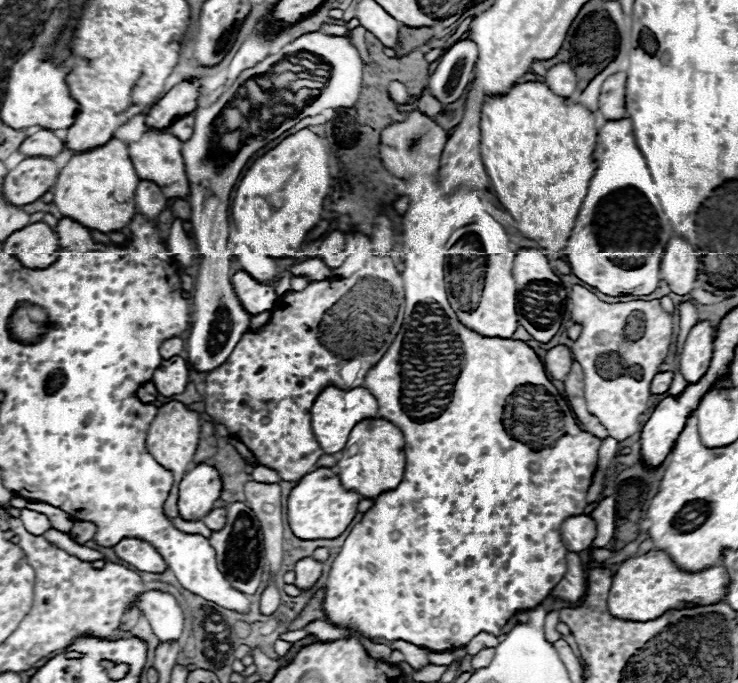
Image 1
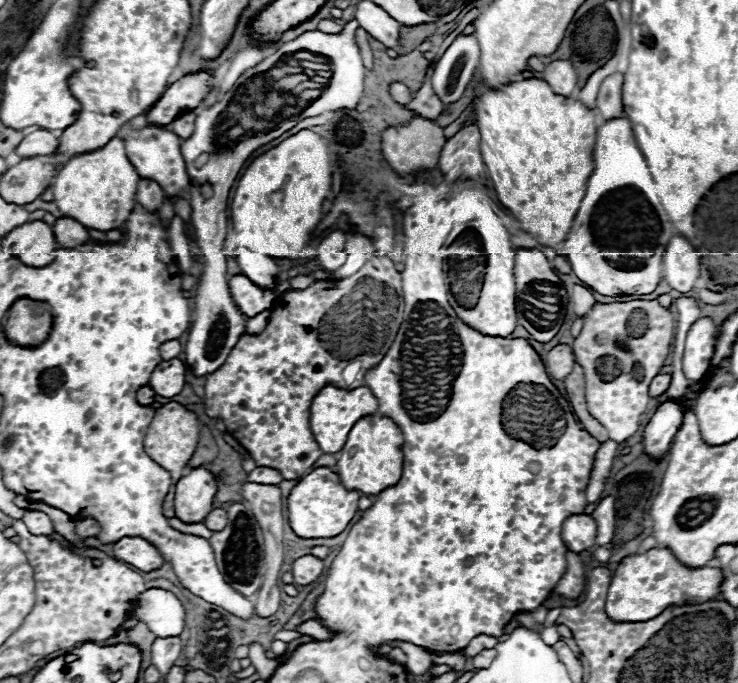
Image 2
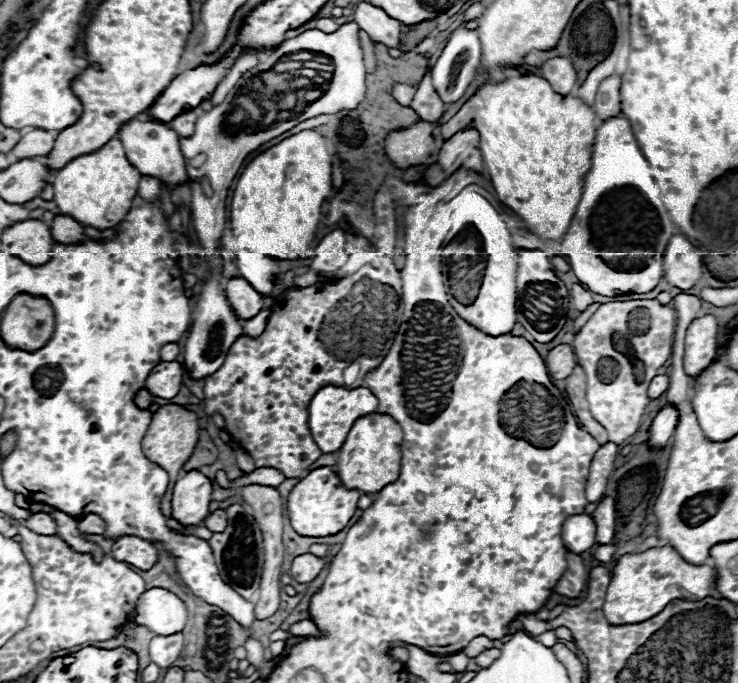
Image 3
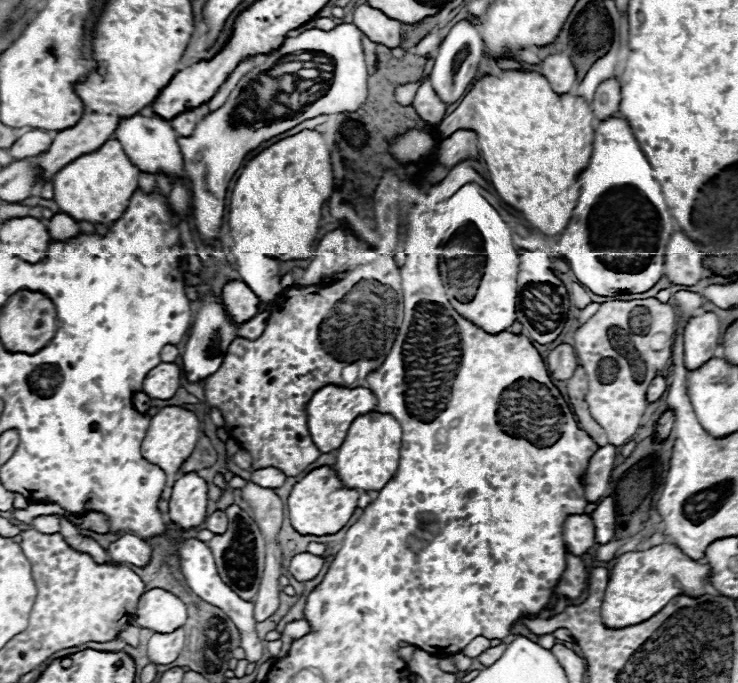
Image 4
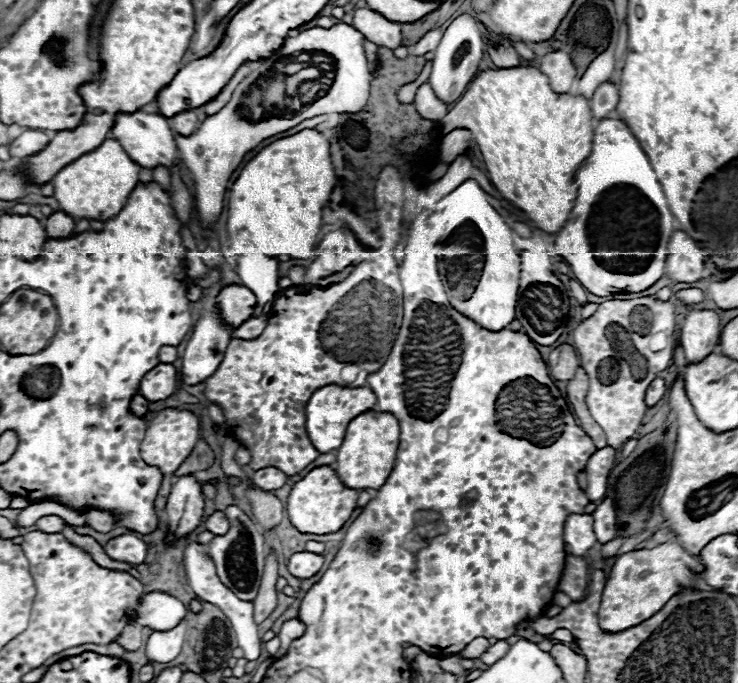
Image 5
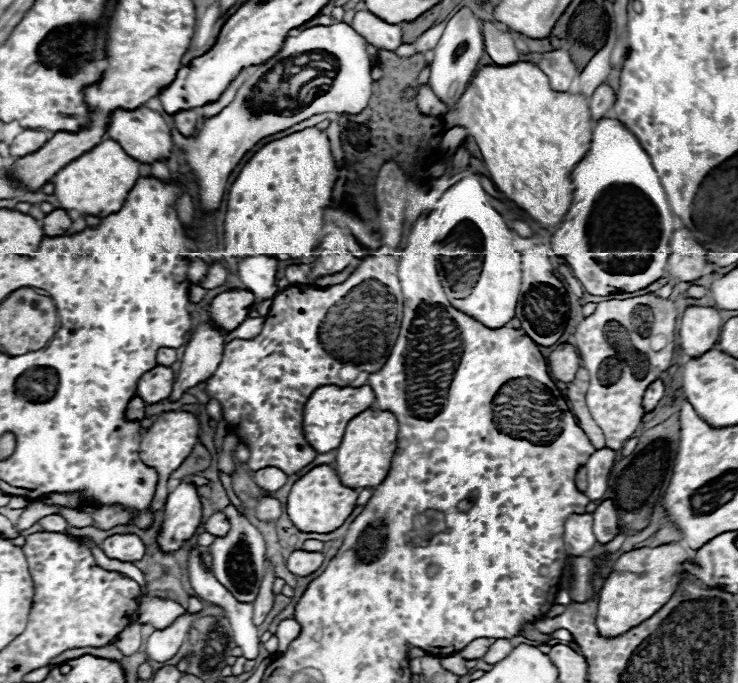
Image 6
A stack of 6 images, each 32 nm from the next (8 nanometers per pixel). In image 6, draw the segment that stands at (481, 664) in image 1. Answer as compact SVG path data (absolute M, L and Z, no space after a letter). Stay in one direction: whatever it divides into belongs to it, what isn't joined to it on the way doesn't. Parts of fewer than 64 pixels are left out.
M498 638L498 640L488 648L488 652L482 656L482 660L484 660L486 664L496 664L496 662L502 660L504 656L508 656L510 650L512 650L510 640L506 640L506 638Z

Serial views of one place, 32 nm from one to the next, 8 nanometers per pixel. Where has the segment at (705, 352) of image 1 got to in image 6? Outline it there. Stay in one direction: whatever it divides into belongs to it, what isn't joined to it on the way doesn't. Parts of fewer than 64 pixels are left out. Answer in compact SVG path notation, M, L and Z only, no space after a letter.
M688 306L678 330L678 342L688 358L698 358L712 350L722 330L722 318L714 308Z

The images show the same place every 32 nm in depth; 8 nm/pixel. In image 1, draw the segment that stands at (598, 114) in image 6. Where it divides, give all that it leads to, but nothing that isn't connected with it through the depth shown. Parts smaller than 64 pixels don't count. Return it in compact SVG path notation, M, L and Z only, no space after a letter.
M618 72L602 84L598 106L606 120L622 120L626 116L626 72Z

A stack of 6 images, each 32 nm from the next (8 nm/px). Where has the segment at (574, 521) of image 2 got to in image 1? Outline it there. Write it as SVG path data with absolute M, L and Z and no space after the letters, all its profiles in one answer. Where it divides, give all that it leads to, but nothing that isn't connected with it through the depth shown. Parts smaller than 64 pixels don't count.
M572 516L564 520L560 538L568 552L582 552L590 548L596 538L596 522L592 520L592 516Z

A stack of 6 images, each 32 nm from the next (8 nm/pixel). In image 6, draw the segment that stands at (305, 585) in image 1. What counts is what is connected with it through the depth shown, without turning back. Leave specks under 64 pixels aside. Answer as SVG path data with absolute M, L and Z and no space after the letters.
M296 550L288 556L288 570L294 576L310 576L314 570L318 570L324 562L322 552L306 552L306 550Z

